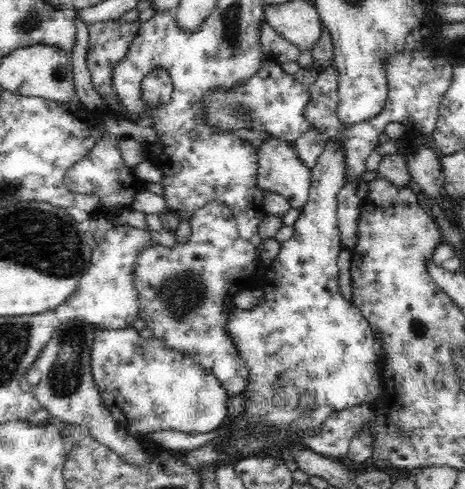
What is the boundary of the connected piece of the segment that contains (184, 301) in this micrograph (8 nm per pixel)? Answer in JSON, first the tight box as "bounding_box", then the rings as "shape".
{"bounding_box":[131,201,260,396],"shape":[[[218,201],[195,210],[192,216],[193,233],[183,245],[175,243],[173,247],[165,247],[159,243],[151,243],[149,247],[139,251],[137,267],[131,273],[135,300],[138,302],[138,317],[145,321],[147,327],[151,327],[153,337],[179,355],[191,356],[195,363],[215,376],[228,393],[236,396],[243,393],[243,389],[249,384],[249,368],[227,332],[229,309],[225,309],[225,305],[231,305],[233,295],[243,295],[246,290],[260,286],[256,265],[259,257],[257,241],[239,236],[238,221],[234,213]]]}

